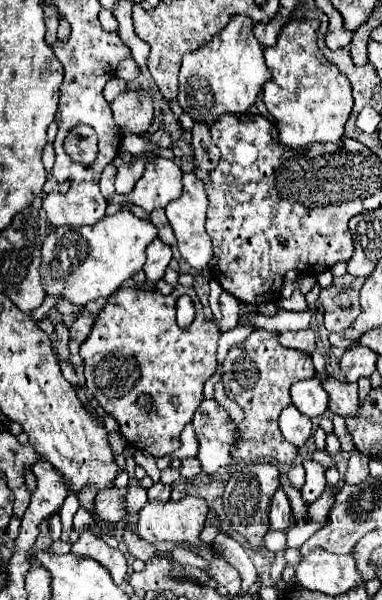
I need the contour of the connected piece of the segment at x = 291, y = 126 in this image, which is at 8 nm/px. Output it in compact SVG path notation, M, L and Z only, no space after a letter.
M289 21L273 47L265 49L265 63L271 71L271 79L263 87L263 103L267 105L269 113L273 115L279 131L279 141L285 147L305 147L315 141L341 141L343 127L351 115L353 109L353 95L351 95L351 83L331 65L317 47L317 29L319 21Z

